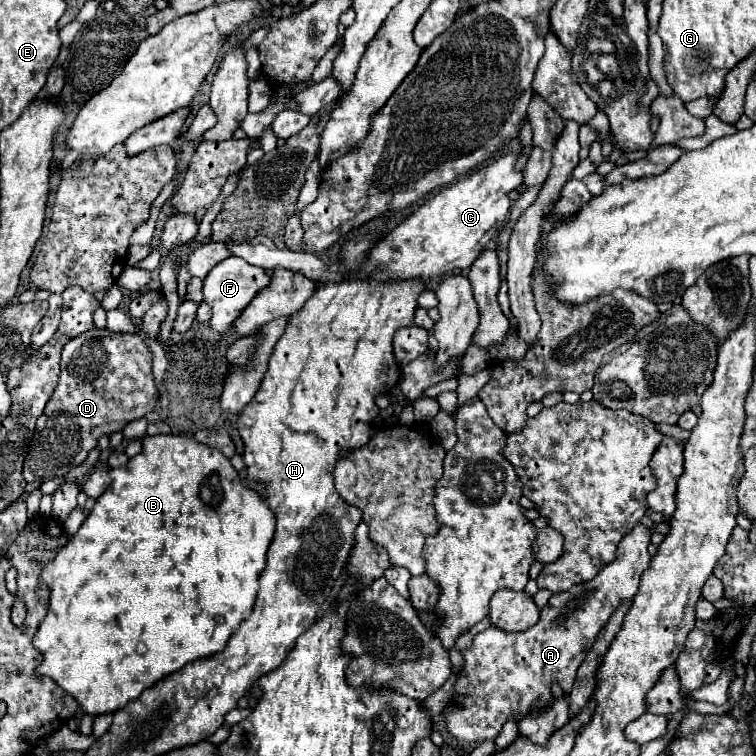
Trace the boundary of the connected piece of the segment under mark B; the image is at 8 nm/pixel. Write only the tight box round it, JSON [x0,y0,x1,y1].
[33,435,275,715]

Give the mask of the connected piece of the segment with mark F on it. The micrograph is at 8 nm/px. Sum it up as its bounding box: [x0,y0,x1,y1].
[203,257,269,333]

